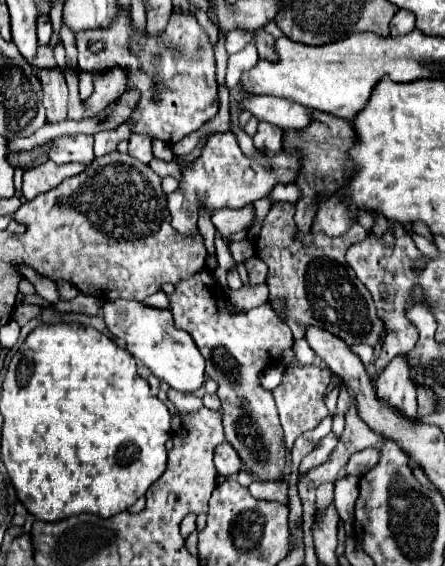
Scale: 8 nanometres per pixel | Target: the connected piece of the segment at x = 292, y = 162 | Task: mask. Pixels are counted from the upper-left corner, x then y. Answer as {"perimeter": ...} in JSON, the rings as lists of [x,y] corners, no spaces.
{"perimeter":[[[227,130],[213,134],[207,140],[207,146],[203,148],[203,154],[199,160],[191,166],[181,166],[183,180],[181,188],[173,194],[169,194],[169,212],[171,212],[171,224],[177,228],[177,232],[197,232],[197,208],[199,204],[205,204],[205,208],[219,210],[219,208],[243,208],[247,204],[253,204],[255,200],[267,198],[271,190],[277,184],[293,184],[301,172],[301,160],[297,152],[263,152],[257,150],[259,156],[251,158],[241,152],[237,144],[237,136]]]}

